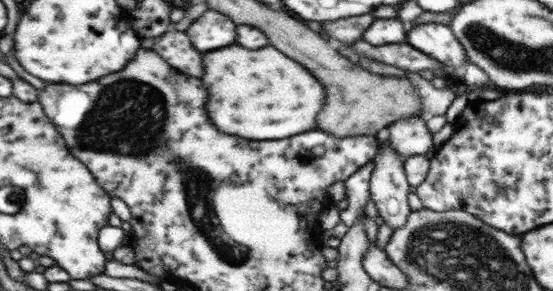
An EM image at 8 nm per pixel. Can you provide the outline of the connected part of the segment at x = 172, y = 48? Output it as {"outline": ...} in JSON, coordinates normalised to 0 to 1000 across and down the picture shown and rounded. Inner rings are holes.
{"outline":[[[335,107],[298,113],[284,134],[284,155],[278,162],[278,175],[291,186],[313,234],[349,265],[367,258],[363,182],[349,162],[349,141]]]}

